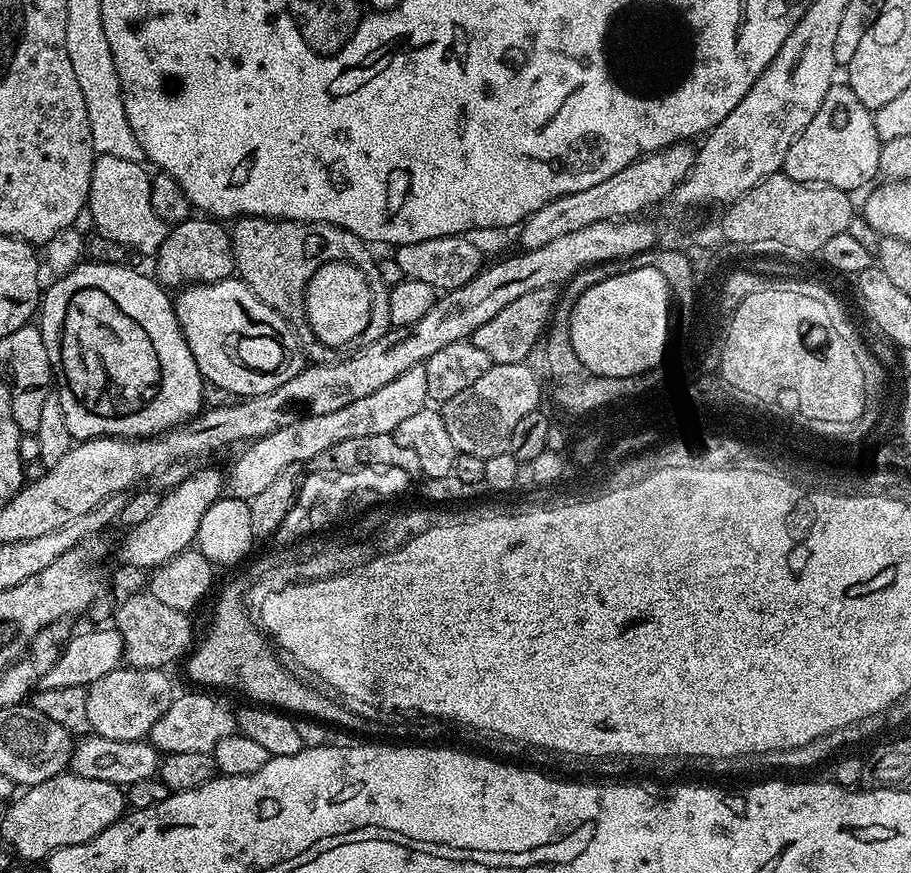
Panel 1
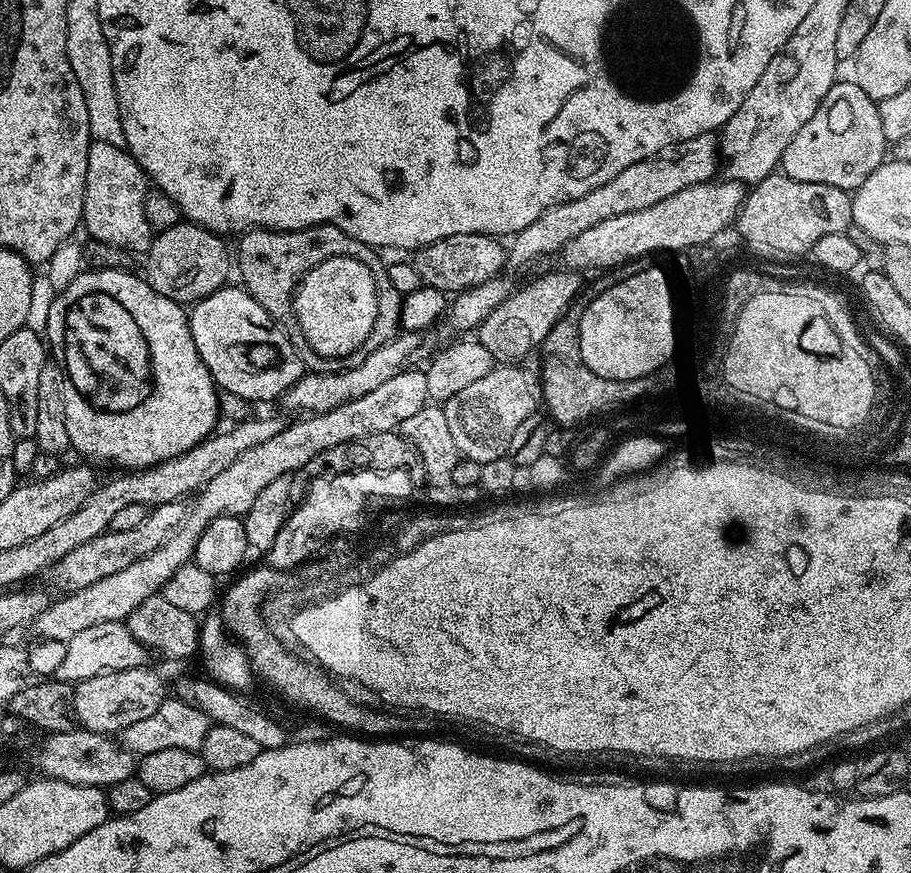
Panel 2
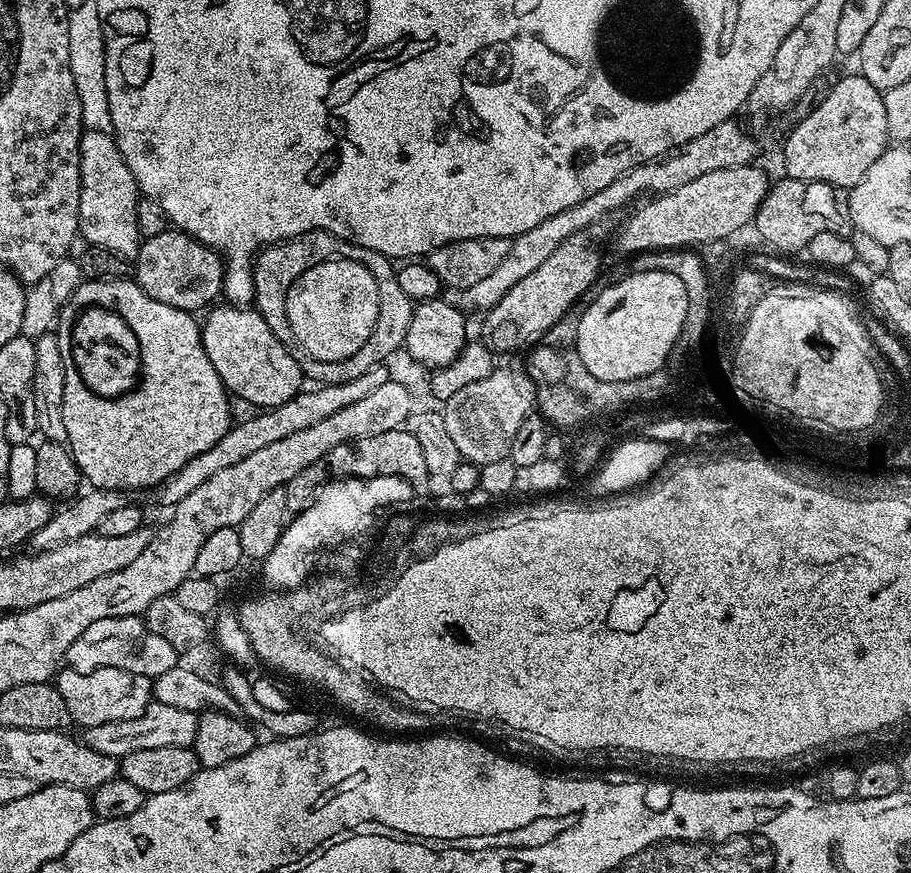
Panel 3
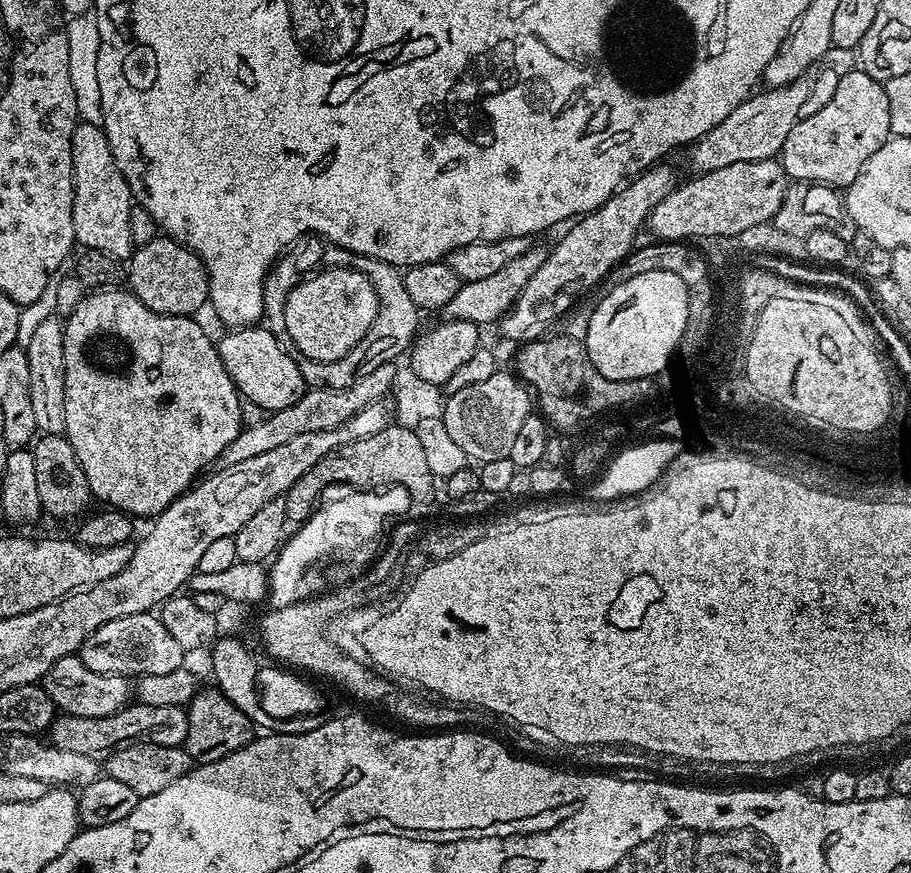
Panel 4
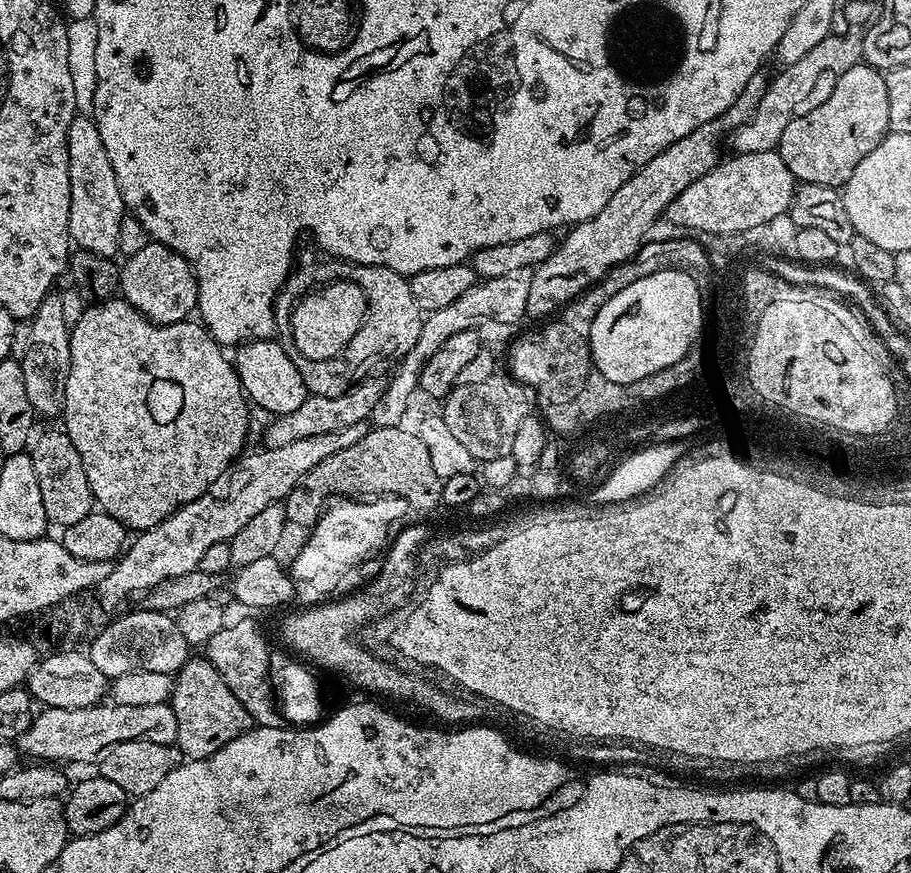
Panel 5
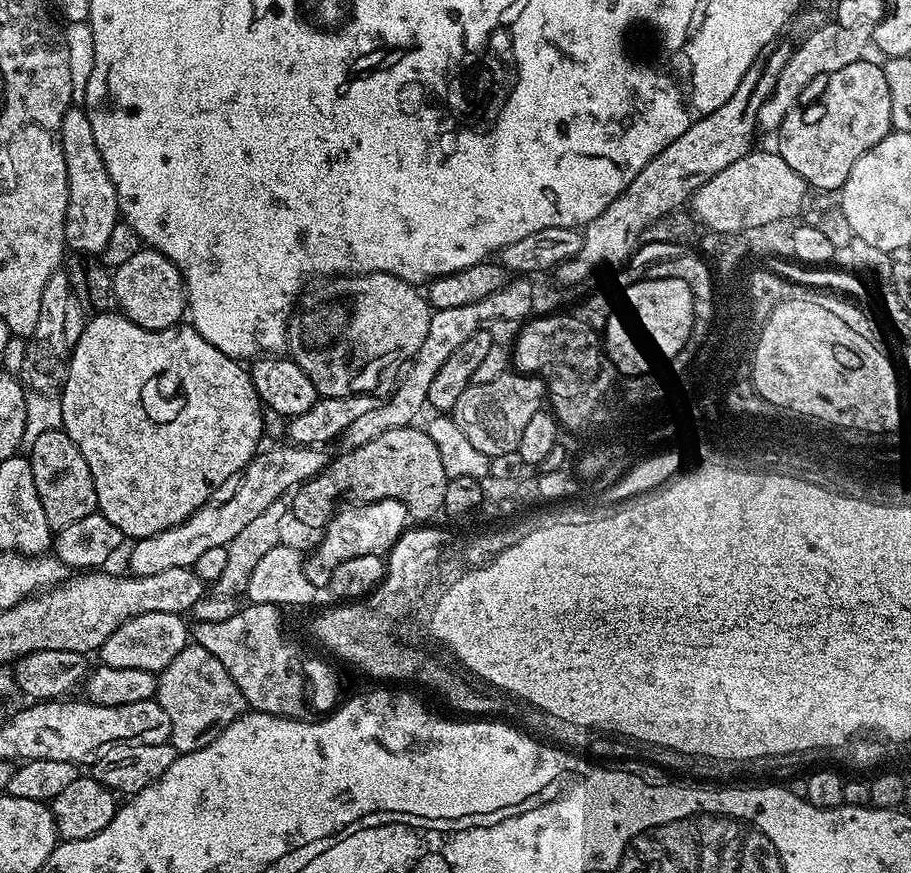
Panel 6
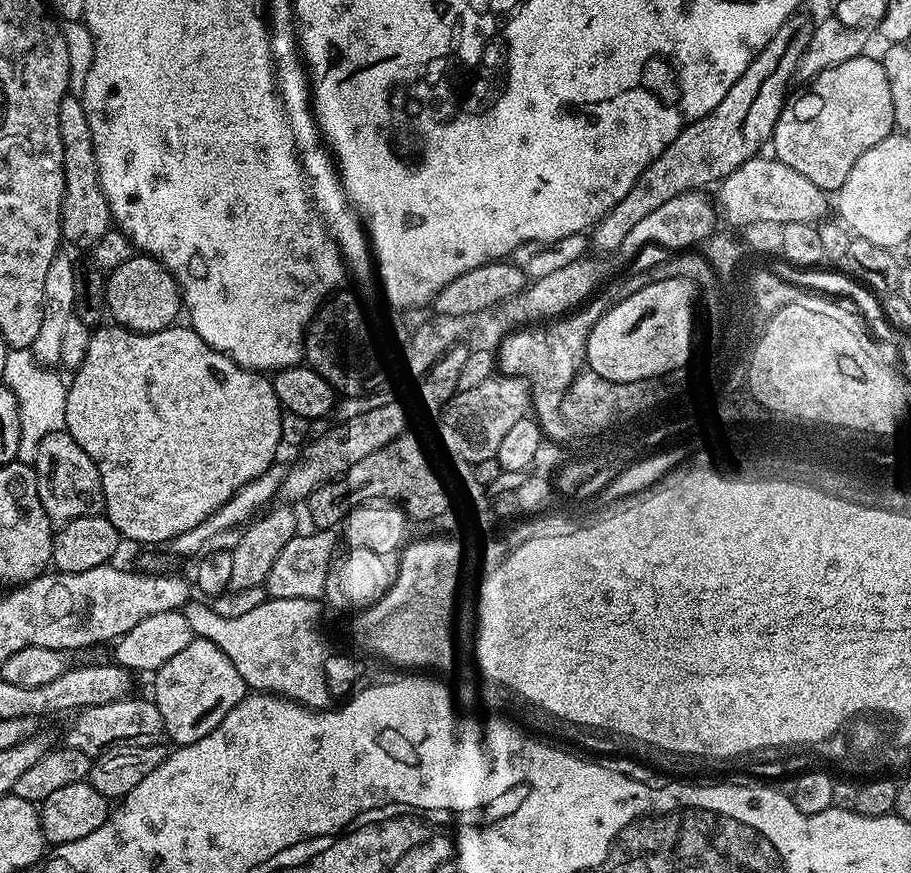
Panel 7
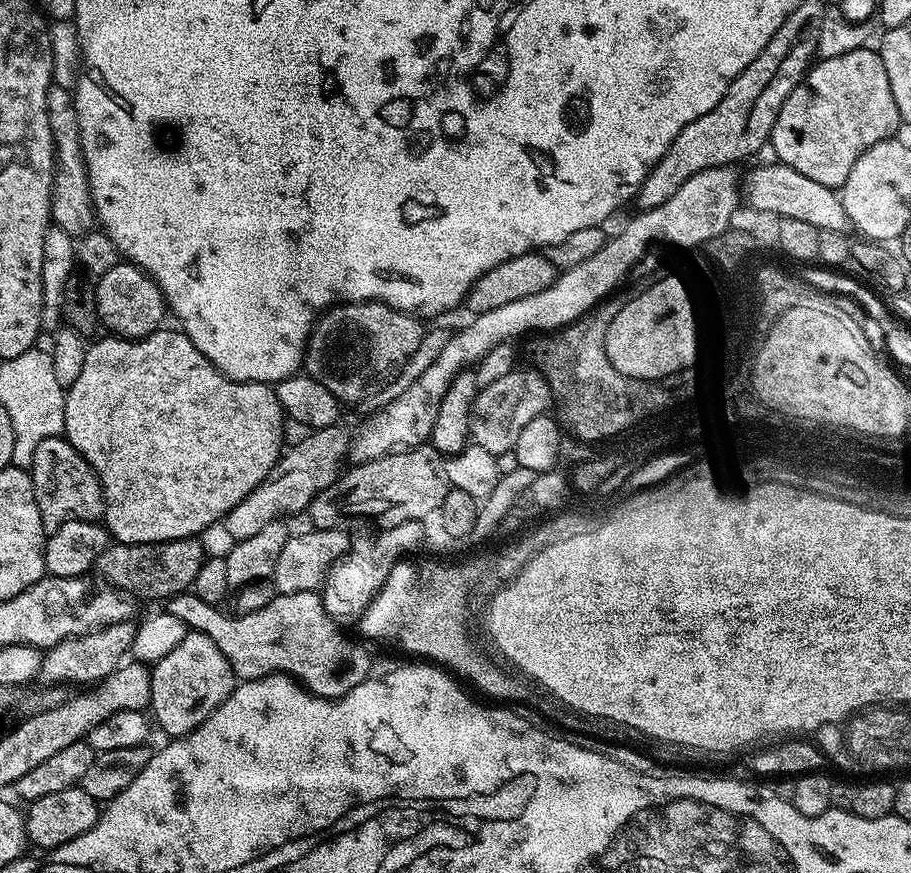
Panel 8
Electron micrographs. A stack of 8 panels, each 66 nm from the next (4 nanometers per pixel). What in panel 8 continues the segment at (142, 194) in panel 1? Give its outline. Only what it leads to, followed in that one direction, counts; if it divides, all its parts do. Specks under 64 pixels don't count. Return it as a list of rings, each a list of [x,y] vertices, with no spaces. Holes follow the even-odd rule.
[[[60,82],[53,83],[46,94],[46,114],[50,120],[50,134],[56,155],[56,165],[52,171],[52,218],[51,223],[61,228],[67,236],[79,238],[94,228],[94,209],[92,195],[88,185],[88,167],[82,154],[78,114],[74,98],[69,89],[64,89]]]

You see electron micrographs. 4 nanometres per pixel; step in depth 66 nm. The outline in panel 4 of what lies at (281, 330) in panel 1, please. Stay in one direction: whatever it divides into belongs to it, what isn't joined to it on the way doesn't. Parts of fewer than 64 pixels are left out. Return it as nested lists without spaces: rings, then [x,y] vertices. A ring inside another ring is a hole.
[[[249,326],[225,332],[228,333],[218,340],[220,357],[236,384],[236,391],[243,399],[264,406],[270,412],[277,412],[286,410],[286,406],[294,406],[294,402],[302,398],[306,385],[296,364],[296,356],[279,344],[276,333],[264,326]]]

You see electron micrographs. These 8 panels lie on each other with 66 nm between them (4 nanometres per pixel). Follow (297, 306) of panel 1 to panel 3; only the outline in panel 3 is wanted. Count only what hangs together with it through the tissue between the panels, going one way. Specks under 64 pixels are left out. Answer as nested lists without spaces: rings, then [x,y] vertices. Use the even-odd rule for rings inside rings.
[[[304,232],[302,237],[304,240],[298,240],[290,248],[283,247],[280,243],[269,245],[255,257],[252,269],[254,308],[260,313],[270,330],[274,330],[274,334],[278,337],[291,335],[290,321],[286,314],[287,294],[284,293],[284,290],[290,290],[297,277],[305,272],[302,266],[308,262],[308,259],[311,259],[311,255],[313,255],[311,247],[315,246],[316,253],[319,255],[330,258],[338,254],[339,258],[362,263],[374,276],[380,291],[380,313],[377,316],[376,328],[373,330],[374,338],[388,340],[388,344],[394,346],[394,351],[399,353],[405,347],[404,339],[410,330],[414,301],[402,291],[402,286],[398,286],[397,269],[394,267],[393,261],[387,256],[378,254],[378,250],[358,246],[354,242],[343,240],[329,232]]]

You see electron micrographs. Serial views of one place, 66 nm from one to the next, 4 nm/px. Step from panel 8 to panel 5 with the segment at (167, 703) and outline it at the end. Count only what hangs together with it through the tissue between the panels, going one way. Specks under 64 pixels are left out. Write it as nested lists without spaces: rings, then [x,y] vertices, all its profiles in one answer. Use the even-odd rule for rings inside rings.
[[[189,658],[175,673],[172,682],[172,699],[174,718],[178,718],[178,738],[175,747],[180,749],[181,757],[190,760],[210,758],[226,742],[238,738],[243,732],[253,727],[252,715],[234,698],[234,690],[226,686],[226,678],[218,674],[218,670],[207,658]]]

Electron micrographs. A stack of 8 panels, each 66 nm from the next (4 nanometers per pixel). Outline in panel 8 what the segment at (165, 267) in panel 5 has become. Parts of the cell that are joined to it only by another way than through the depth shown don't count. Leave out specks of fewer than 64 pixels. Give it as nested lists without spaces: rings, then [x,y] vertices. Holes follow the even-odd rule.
[[[118,262],[106,270],[106,274],[95,277],[94,287],[96,290],[96,309],[98,318],[103,327],[108,327],[107,331],[113,336],[119,336],[121,340],[140,340],[144,336],[149,336],[152,332],[161,331],[160,324],[166,317],[166,305],[162,290],[152,281],[152,277],[144,273],[137,264]]]

